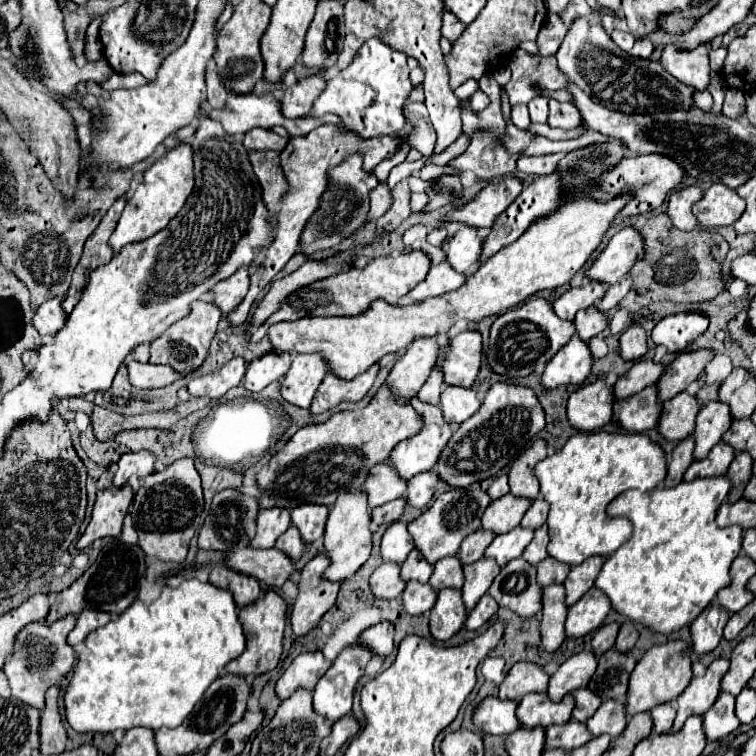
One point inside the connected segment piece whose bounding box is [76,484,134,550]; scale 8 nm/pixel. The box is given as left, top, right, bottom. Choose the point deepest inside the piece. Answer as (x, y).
(111, 507)

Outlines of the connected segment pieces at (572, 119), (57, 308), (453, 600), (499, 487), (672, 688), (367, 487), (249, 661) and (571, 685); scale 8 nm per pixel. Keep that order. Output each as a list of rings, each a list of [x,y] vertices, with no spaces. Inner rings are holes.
[[[550,100],[550,116],[548,116],[548,126],[550,128],[572,130],[580,124],[582,124],[582,116],[580,116],[580,112],[574,104]]]
[[[52,298],[52,300],[44,302],[44,304],[36,310],[36,314],[34,314],[34,324],[36,324],[36,330],[38,330],[40,334],[58,332],[58,330],[66,324],[68,314],[64,312],[62,302],[64,302],[64,298]]]
[[[448,588],[438,594],[436,606],[430,610],[430,634],[436,640],[450,640],[464,626],[466,616],[460,590]]]
[[[502,474],[502,476],[498,476],[498,478],[492,482],[492,486],[488,488],[488,496],[490,496],[492,500],[496,500],[496,498],[500,498],[500,496],[504,496],[504,494],[508,494],[508,478]]]
[[[674,640],[668,644],[652,646],[642,654],[634,672],[628,680],[628,694],[626,694],[626,714],[634,716],[640,712],[650,712],[654,706],[666,704],[676,700],[692,680],[690,670],[690,654],[686,652],[688,644],[684,640]]]
[[[390,460],[378,464],[372,468],[368,480],[364,482],[364,492],[368,492],[368,506],[376,508],[390,500],[402,498],[406,494],[410,480],[404,480],[396,468],[390,464]]]
[[[268,590],[262,598],[256,602],[240,608],[240,618],[244,620],[244,632],[246,632],[246,650],[228,664],[226,672],[242,674],[242,676],[258,676],[268,670],[274,670],[282,656],[282,638],[288,618],[288,604],[282,596],[278,596],[274,590]]]
[[[584,650],[580,654],[574,654],[572,658],[568,658],[550,678],[550,686],[548,686],[548,698],[552,702],[560,702],[566,694],[584,688],[594,670],[596,670],[596,656],[592,656],[590,650]]]

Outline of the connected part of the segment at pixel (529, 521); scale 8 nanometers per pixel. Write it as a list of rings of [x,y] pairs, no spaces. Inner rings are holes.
[[[536,498],[532,502],[532,506],[526,510],[520,526],[536,530],[536,528],[540,528],[546,522],[546,516],[548,516],[548,504],[544,502],[544,498]]]

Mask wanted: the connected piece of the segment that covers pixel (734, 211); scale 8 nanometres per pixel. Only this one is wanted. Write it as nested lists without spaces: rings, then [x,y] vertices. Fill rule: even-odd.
[[[712,184],[704,198],[694,204],[694,216],[698,222],[706,228],[718,228],[718,226],[730,226],[734,224],[746,208],[746,202],[730,190],[726,184]]]

